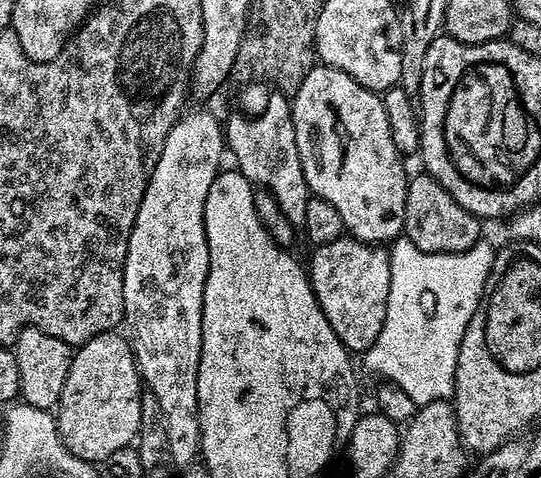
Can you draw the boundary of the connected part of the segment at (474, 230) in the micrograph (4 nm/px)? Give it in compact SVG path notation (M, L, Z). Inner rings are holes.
M420 173L410 178L407 182L407 201L405 202L405 229L404 238L413 242L416 247L427 253L439 253L440 255L454 255L469 251L482 238L482 220L472 215L435 177L428 173Z

